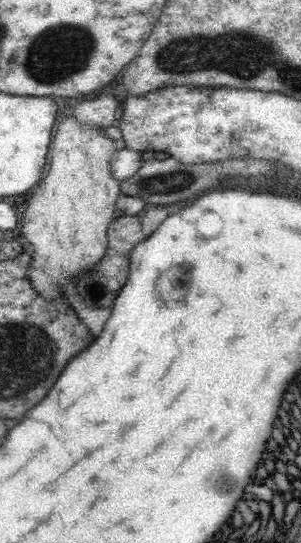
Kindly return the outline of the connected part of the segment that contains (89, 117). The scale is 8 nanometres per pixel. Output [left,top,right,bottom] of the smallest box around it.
[71,95,121,129]

